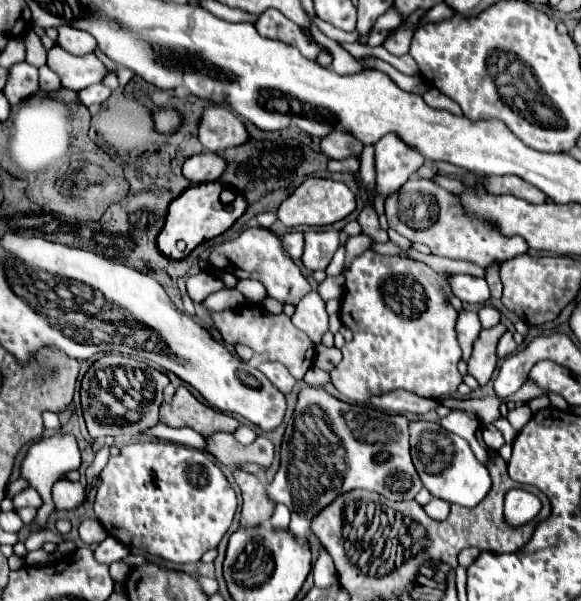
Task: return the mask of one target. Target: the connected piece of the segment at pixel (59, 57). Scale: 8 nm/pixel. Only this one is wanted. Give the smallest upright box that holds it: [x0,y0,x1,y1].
[47,46,105,92]

